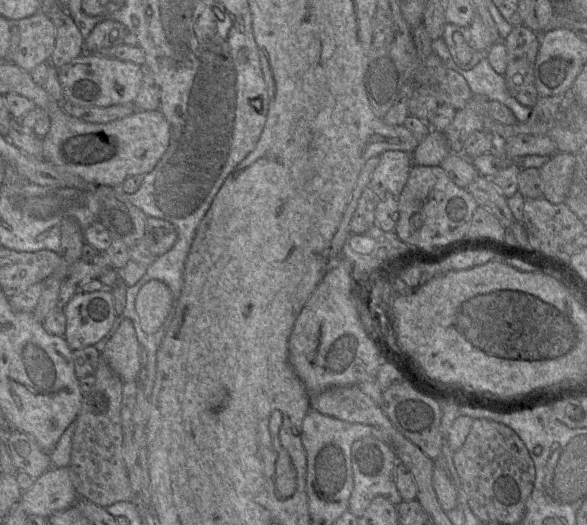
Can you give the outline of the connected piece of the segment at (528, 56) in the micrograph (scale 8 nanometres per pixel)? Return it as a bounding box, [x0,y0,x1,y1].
[503,25,540,108]

